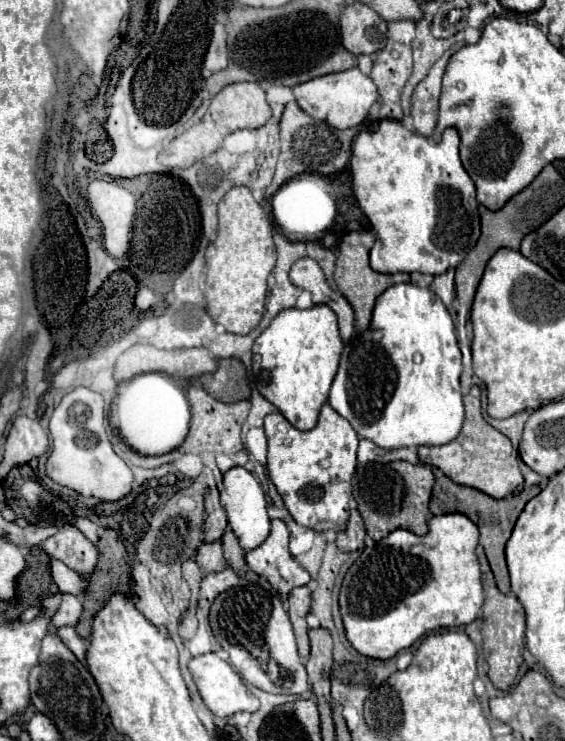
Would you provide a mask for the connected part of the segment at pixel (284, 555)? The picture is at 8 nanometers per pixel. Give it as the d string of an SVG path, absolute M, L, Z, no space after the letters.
M271 520L271 534L267 540L249 550L245 554L247 566L269 580L269 584L281 592L287 594L297 586L303 586L311 580L309 572L295 562L295 558L287 550L289 546L289 530L283 524L283 520Z

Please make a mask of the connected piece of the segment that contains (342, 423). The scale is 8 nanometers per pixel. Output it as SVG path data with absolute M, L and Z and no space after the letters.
M325 404L313 430L297 430L285 420L283 414L273 412L265 416L265 434L269 440L267 472L293 520L317 532L345 530L349 520L351 478L355 474L355 454L359 442L351 424L329 404Z

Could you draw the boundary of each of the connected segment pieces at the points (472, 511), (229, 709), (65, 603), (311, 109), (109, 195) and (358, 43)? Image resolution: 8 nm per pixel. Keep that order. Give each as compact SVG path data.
M441 476L441 478L437 478L437 482L435 482L435 486L433 486L433 494L431 494L429 510L431 510L431 514L435 514L435 516L437 516L437 514L449 514L449 512L461 512L461 514L469 516L473 522L479 524L479 530L481 530L481 546L485 548L487 560L489 560L491 570L493 570L493 574L495 574L495 582L497 582L497 586L499 586L499 590L501 590L503 594L509 594L509 592L511 592L511 586L509 586L509 574L507 574L507 566L505 566L505 542L507 542L507 538L509 538L511 528L514 528L515 522L513 522L513 526L511 526L509 516L507 516L507 508L505 508L505 504L503 504L503 500L505 500L505 498L500 500L491 498L491 496L487 496L487 494L475 490L475 488L455 484L451 478Z
M213 652L209 654L201 654L189 660L189 672L199 688L199 694L205 702L205 706L219 718L229 718L239 710L245 712L255 712L259 708L259 700L247 690L247 686L243 684L243 680L239 678L239 674L233 670L233 666L221 658L217 658Z
M63 594L63 600L55 612L55 616L51 616L53 626L75 626L79 622L79 616L83 612L83 604L79 596L73 594Z
M351 68L351 70L319 76L319 78L313 78L309 82L297 84L293 88L293 94L295 94L297 104L309 116L323 120L323 122L331 124L333 128L345 130L345 128L359 126L367 118L373 102L377 100L377 86L373 84L373 80L369 76L361 74L359 68Z
M93 180L87 190L87 200L91 210L101 220L105 250L115 258L127 256L131 226L137 210L135 196L115 182Z
M353 2L341 14L341 44L355 56L375 54L387 42L387 22L367 4Z

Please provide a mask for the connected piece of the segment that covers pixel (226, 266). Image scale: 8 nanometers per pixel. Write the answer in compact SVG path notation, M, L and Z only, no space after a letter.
M247 186L231 188L219 202L219 230L207 254L207 312L227 332L249 334L261 320L267 278L275 266L273 224Z

